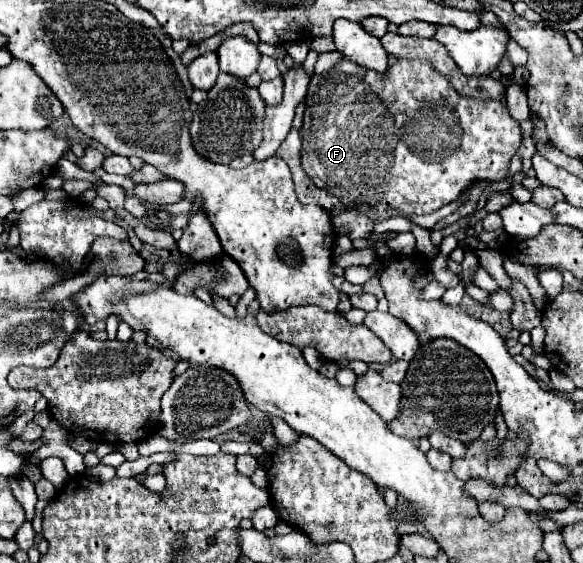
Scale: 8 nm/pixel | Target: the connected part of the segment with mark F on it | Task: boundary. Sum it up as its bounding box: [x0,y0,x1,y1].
[300,59,522,223]

